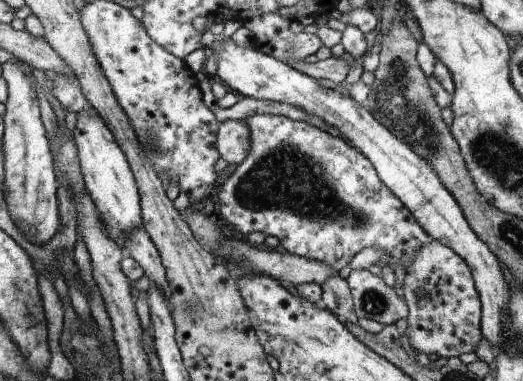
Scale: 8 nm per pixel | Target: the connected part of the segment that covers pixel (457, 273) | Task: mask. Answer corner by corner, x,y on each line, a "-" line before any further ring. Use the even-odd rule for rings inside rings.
436,239
417,251
403,286
409,309
406,335
410,347
426,355
436,353
440,361
477,351
483,341
483,333
480,333
481,297
474,287
475,278
470,268
451,246

